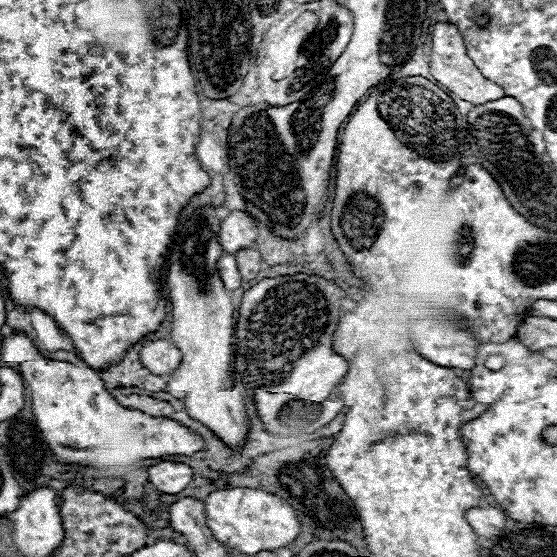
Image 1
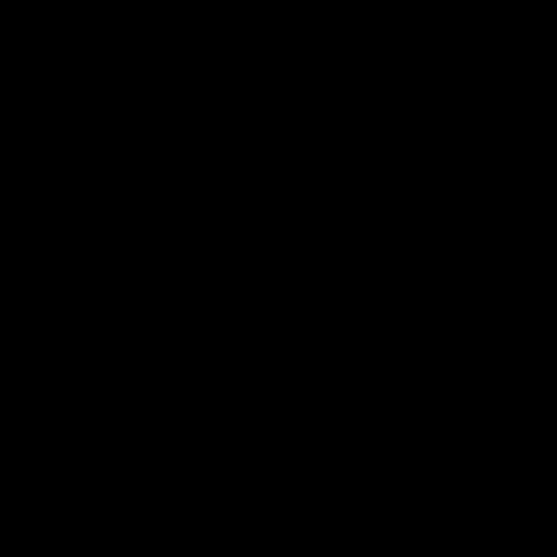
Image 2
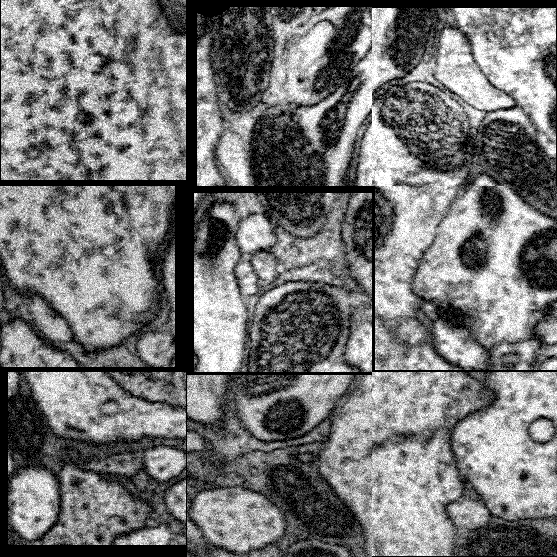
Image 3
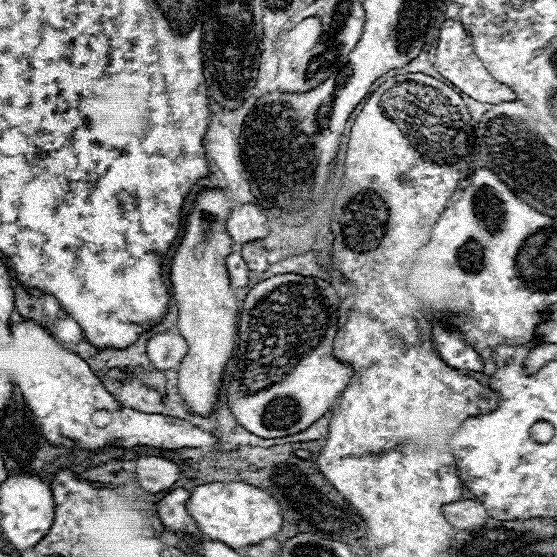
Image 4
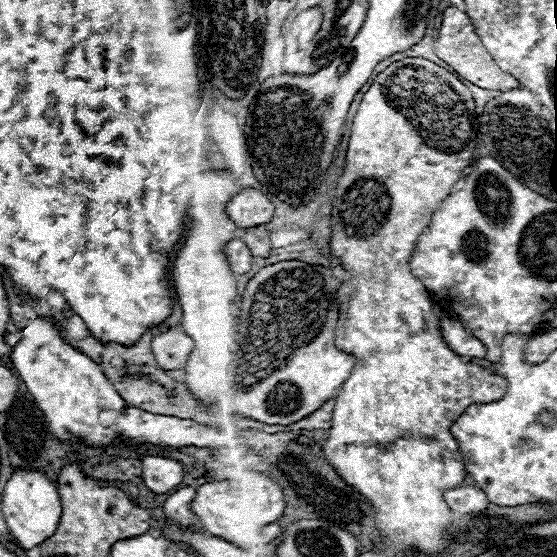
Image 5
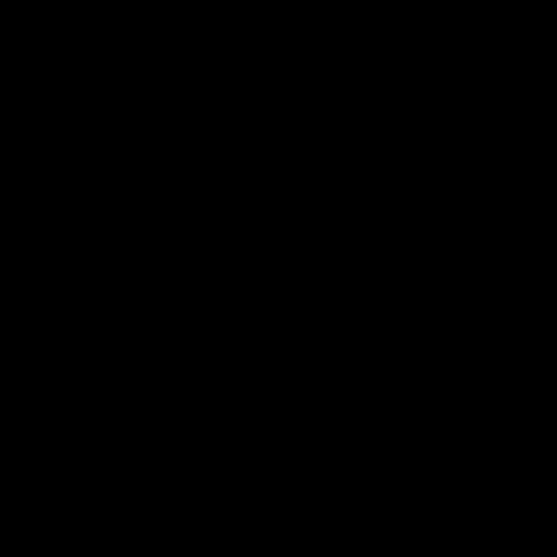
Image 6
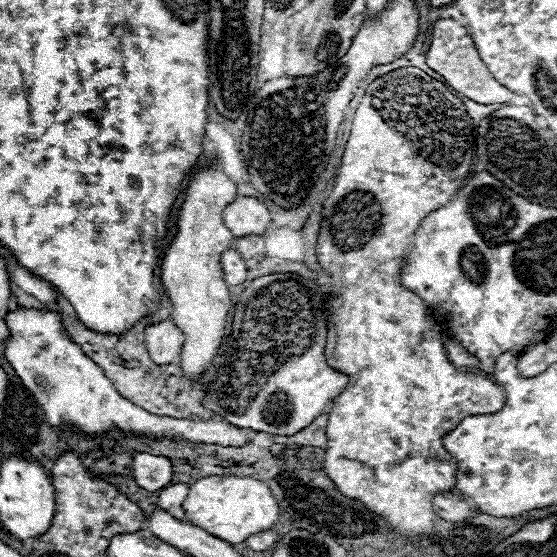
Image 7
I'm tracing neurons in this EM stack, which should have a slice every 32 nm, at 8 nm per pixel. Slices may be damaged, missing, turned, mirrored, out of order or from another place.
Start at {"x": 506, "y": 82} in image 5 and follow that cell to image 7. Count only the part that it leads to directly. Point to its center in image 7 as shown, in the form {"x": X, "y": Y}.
{"x": 453, "y": 54}

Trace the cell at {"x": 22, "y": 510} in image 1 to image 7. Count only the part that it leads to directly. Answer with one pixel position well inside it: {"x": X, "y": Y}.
{"x": 25, "y": 497}

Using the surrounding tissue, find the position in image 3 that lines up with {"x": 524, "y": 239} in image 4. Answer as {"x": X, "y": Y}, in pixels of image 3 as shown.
{"x": 527, "y": 237}

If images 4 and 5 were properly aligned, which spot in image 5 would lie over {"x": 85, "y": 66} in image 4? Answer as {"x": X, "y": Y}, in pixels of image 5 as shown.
{"x": 81, "y": 79}

